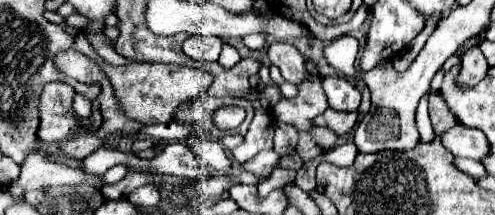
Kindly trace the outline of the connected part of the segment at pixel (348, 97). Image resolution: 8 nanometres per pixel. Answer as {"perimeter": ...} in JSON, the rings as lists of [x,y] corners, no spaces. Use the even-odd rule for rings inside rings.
{"perimeter":[[[328,75],[328,77],[322,77],[322,87],[326,91],[328,105],[332,109],[336,109],[336,111],[356,111],[360,107],[362,95],[348,79]]]}

